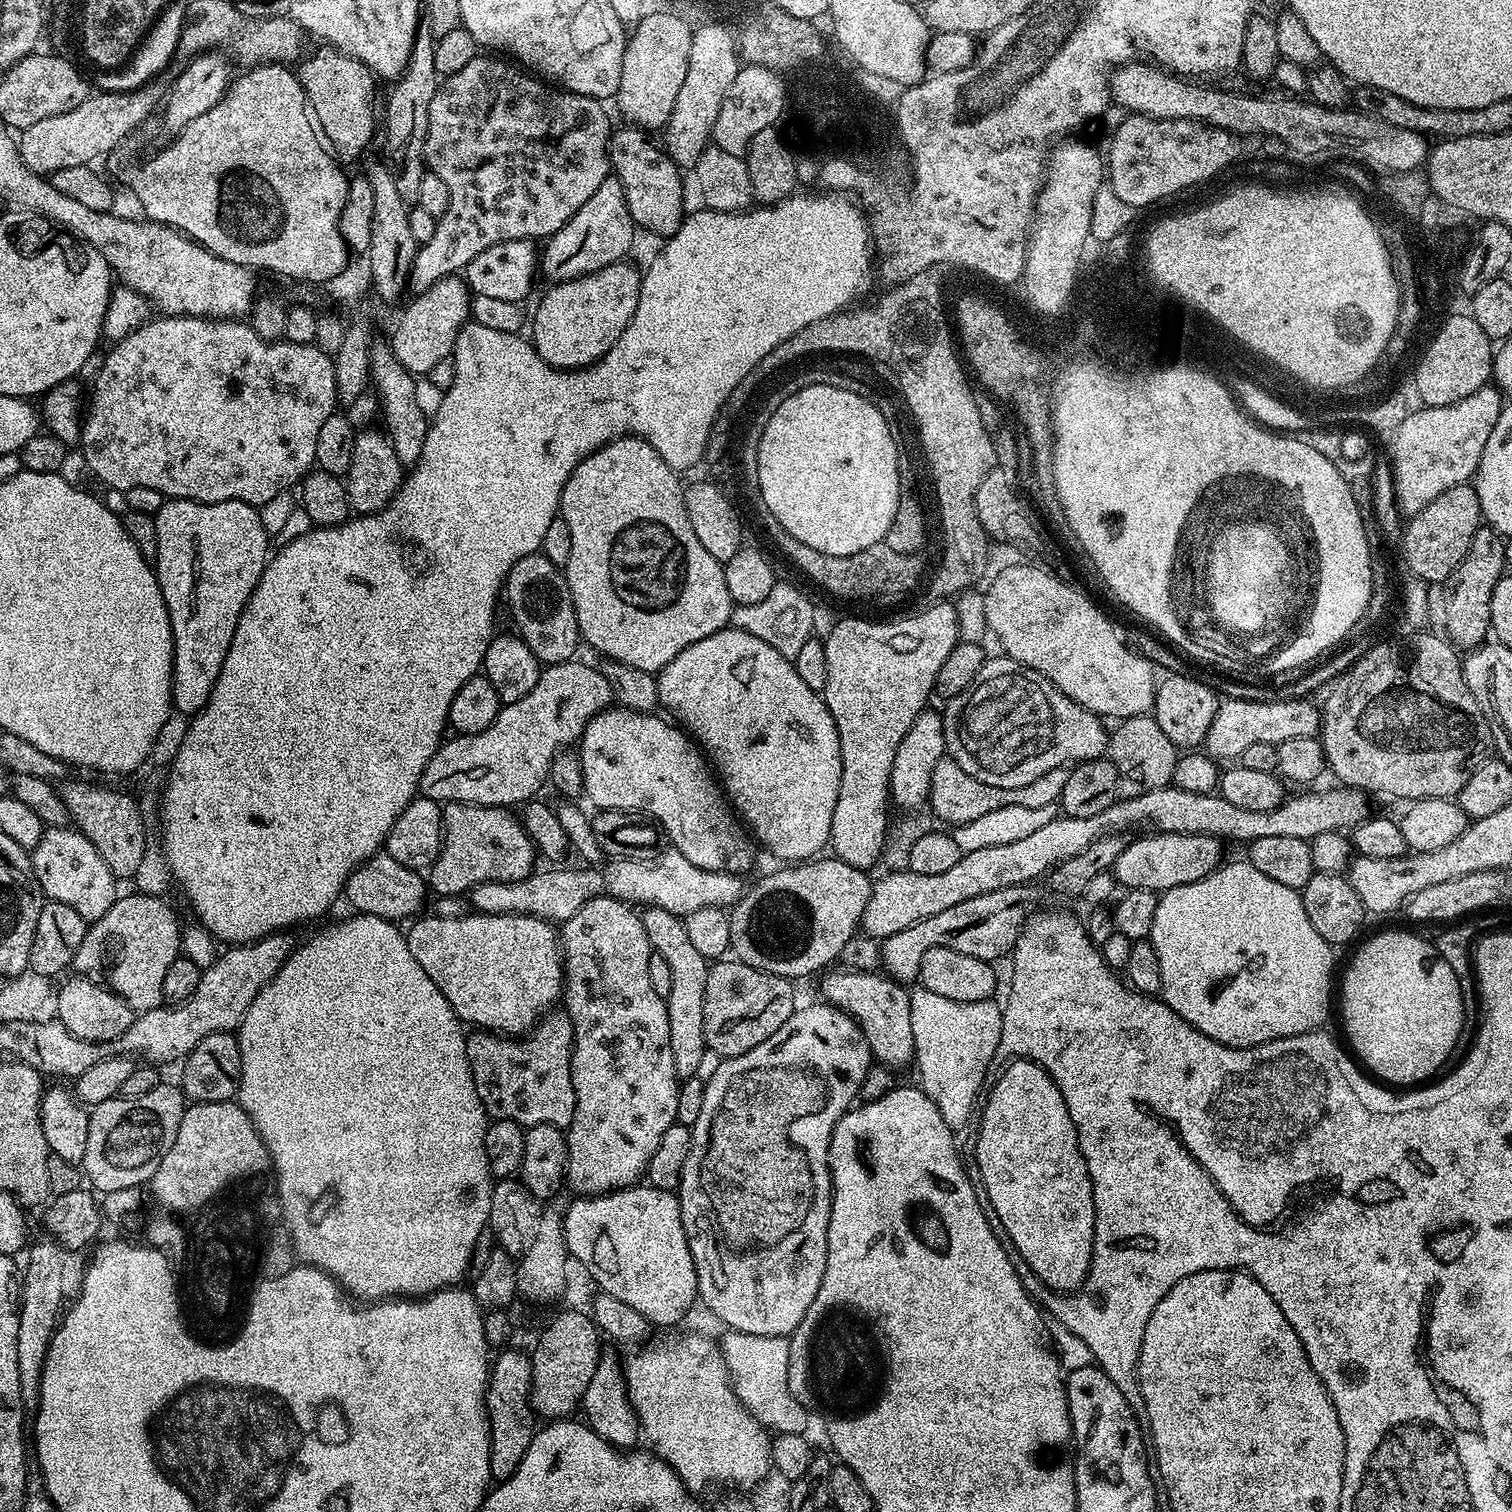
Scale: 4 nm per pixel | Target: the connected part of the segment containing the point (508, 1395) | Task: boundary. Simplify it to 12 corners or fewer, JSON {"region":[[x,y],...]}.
{"region":[[527,1351],[491,1361],[490,1474],[508,1480],[538,1431]]}

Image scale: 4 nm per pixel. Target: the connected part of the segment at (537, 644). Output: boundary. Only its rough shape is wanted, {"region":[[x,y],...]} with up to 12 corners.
{"region":[[518,558],[502,585],[515,631],[540,659],[582,648],[561,565]]}

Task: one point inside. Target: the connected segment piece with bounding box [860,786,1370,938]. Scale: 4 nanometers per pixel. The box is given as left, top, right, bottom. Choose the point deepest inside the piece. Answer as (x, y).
(898, 900)

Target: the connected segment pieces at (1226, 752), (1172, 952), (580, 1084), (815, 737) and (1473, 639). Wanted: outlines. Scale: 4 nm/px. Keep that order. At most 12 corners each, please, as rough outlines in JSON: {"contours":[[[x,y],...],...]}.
{"contours":[[[1308,698],[1221,699],[1202,748],[1235,761],[1258,742],[1316,736]],[[1225,863],[1157,899],[1159,995],[1231,1048],[1323,1029],[1333,945]],[[601,894],[563,921],[567,1187],[630,1188],[681,1081],[652,943]],[[729,626],[656,676],[739,819],[780,859],[830,840],[823,695]],[[1482,526],[1446,581],[1447,639],[1489,639],[1490,594],[1505,575],[1500,533]]]}

